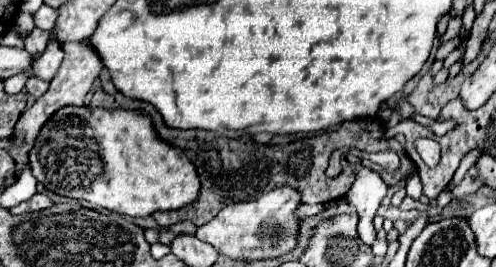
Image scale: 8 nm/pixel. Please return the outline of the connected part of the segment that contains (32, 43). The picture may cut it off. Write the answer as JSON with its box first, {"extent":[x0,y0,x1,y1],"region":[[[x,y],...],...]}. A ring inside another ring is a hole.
{"extent":[24,29,50,55],"region":[[[32,29],[32,33],[24,39],[24,47],[28,53],[34,53],[34,55],[40,55],[46,45],[50,41],[50,31],[42,31],[42,29]]]}

